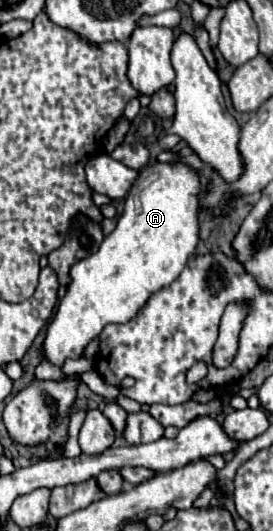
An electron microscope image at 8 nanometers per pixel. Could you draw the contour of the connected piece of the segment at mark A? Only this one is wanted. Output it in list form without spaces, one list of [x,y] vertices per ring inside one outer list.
[[[154,162],[140,170],[140,178],[128,192],[126,206],[118,218],[116,230],[104,238],[96,254],[78,260],[70,270],[72,280],[68,284],[68,292],[60,300],[60,306],[56,308],[44,340],[44,356],[52,364],[62,366],[66,358],[80,358],[88,342],[96,338],[106,324],[128,322],[146,304],[150,294],[168,286],[180,276],[200,240],[200,226],[198,226],[198,214],[202,208],[200,196],[202,196],[200,176],[194,168],[190,168],[184,162],[174,164]]]

